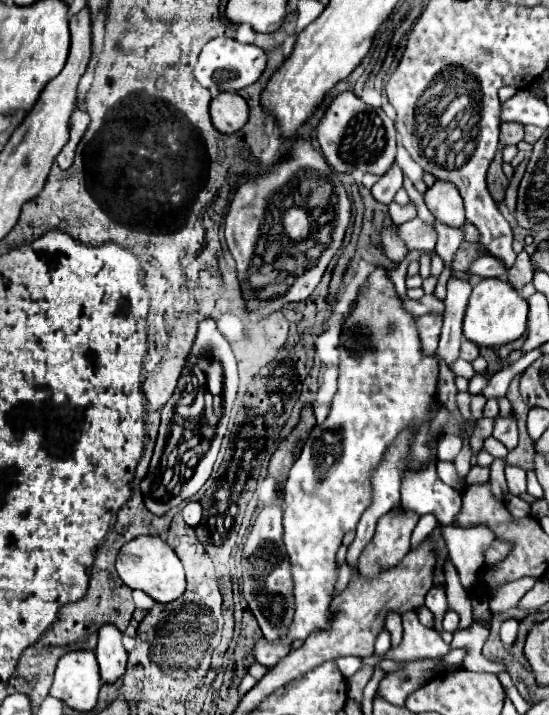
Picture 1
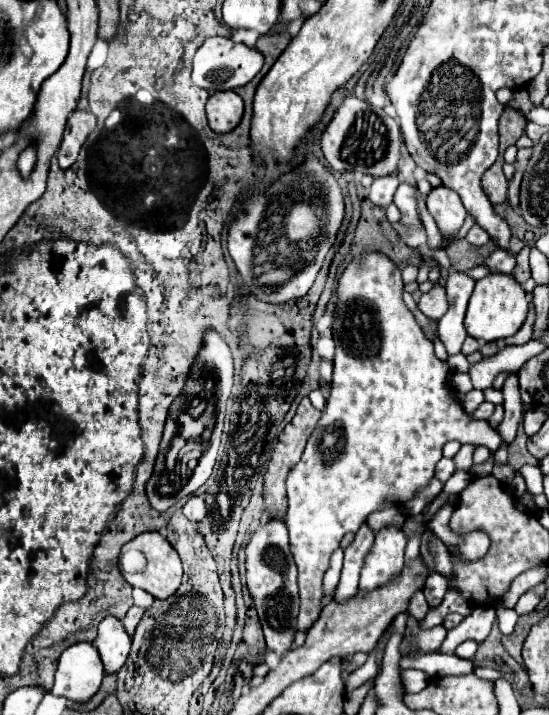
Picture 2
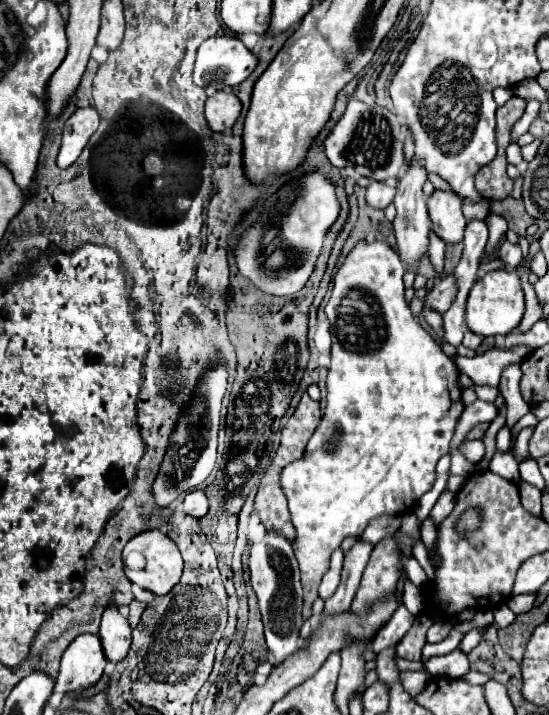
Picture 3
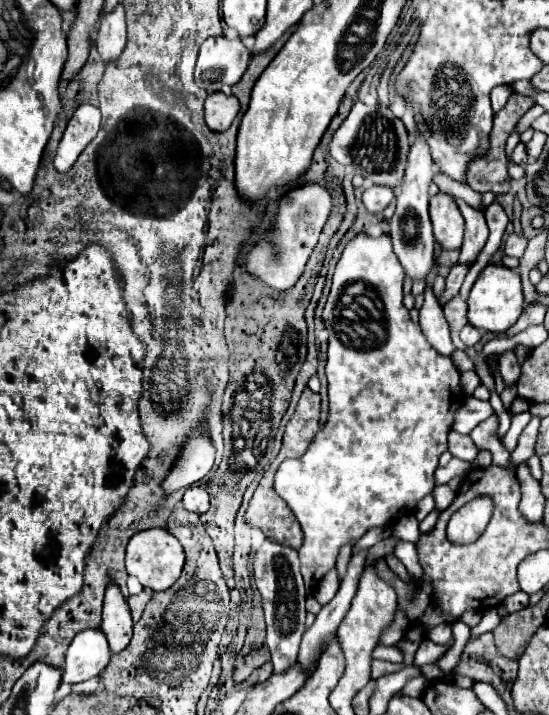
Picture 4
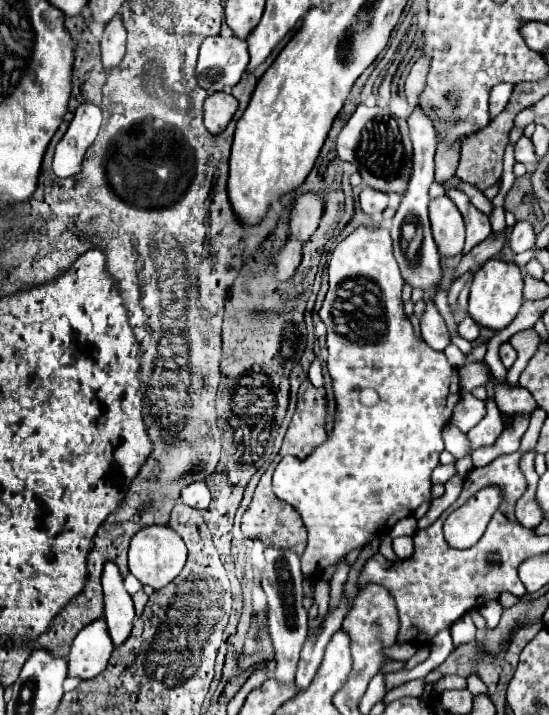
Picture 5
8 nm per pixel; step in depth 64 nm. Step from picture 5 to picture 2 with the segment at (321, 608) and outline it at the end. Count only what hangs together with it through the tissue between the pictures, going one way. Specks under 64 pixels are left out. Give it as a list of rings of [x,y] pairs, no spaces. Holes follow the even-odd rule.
[[[341,547],[332,554],[332,564],[330,564],[330,570],[326,572],[324,576],[324,592],[330,594],[336,586],[338,586],[338,580],[340,580],[340,570],[342,570],[342,556],[344,556],[344,550]]]

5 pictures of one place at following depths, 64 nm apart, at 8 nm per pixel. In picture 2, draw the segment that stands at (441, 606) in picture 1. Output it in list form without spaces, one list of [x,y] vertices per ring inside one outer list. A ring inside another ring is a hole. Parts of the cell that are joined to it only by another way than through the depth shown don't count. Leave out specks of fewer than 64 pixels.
[[[430,572],[426,588],[424,588],[424,596],[426,596],[428,606],[432,606],[432,608],[440,606],[446,590],[448,590],[448,580],[444,576],[440,576],[438,572]]]

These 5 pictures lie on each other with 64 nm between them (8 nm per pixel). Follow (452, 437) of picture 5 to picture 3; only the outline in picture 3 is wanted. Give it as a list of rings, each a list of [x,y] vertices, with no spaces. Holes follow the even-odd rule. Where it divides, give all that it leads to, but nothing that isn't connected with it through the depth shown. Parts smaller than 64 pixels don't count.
[[[472,440],[472,442],[462,442],[458,450],[462,450],[462,452],[466,454],[466,458],[468,458],[468,460],[470,460],[472,464],[478,464],[478,462],[480,462],[480,460],[484,458],[484,454],[486,454],[484,442],[480,442],[480,440]]]

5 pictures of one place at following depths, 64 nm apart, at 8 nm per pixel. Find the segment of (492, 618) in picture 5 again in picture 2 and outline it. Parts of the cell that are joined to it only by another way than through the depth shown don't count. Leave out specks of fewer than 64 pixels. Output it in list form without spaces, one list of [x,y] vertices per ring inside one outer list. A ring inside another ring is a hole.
[[[468,640],[468,642],[464,642],[464,644],[460,644],[456,650],[454,650],[454,654],[458,656],[458,658],[472,658],[474,656],[474,652],[476,652],[476,648],[478,648],[478,644],[476,642],[472,642],[472,640]]]

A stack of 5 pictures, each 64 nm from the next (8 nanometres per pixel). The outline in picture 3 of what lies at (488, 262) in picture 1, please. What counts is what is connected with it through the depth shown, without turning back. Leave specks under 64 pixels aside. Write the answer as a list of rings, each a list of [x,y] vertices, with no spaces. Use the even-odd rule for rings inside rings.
[[[504,240],[498,248],[498,258],[506,264],[506,268],[516,268],[522,260],[522,252],[518,244],[510,244],[508,240]]]

